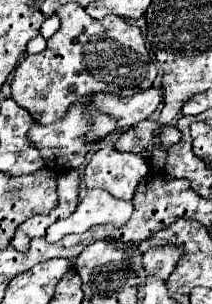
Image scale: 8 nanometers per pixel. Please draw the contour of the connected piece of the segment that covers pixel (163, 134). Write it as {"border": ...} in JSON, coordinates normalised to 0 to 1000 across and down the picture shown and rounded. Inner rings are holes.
{"border":[[[778,414],[778,421],[750,434],[750,454],[759,454],[769,487],[797,487],[797,480],[816,480],[825,467],[844,467],[854,441],[844,441],[844,428],[816,421],[816,414]]]}

